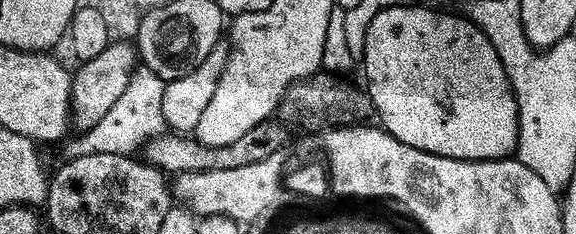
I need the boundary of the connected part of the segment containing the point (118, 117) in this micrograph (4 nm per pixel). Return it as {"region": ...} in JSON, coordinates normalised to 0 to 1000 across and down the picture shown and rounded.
{"region":[[[241,278],[212,393],[212,410],[188,466],[188,487],[170,517],[161,551],[148,556],[128,590],[123,585],[108,620],[108,675],[122,688],[134,667],[163,658],[224,658],[231,662],[245,637],[262,590],[274,585],[290,551],[283,487],[283,376],[286,350],[271,325],[262,295]]]}

